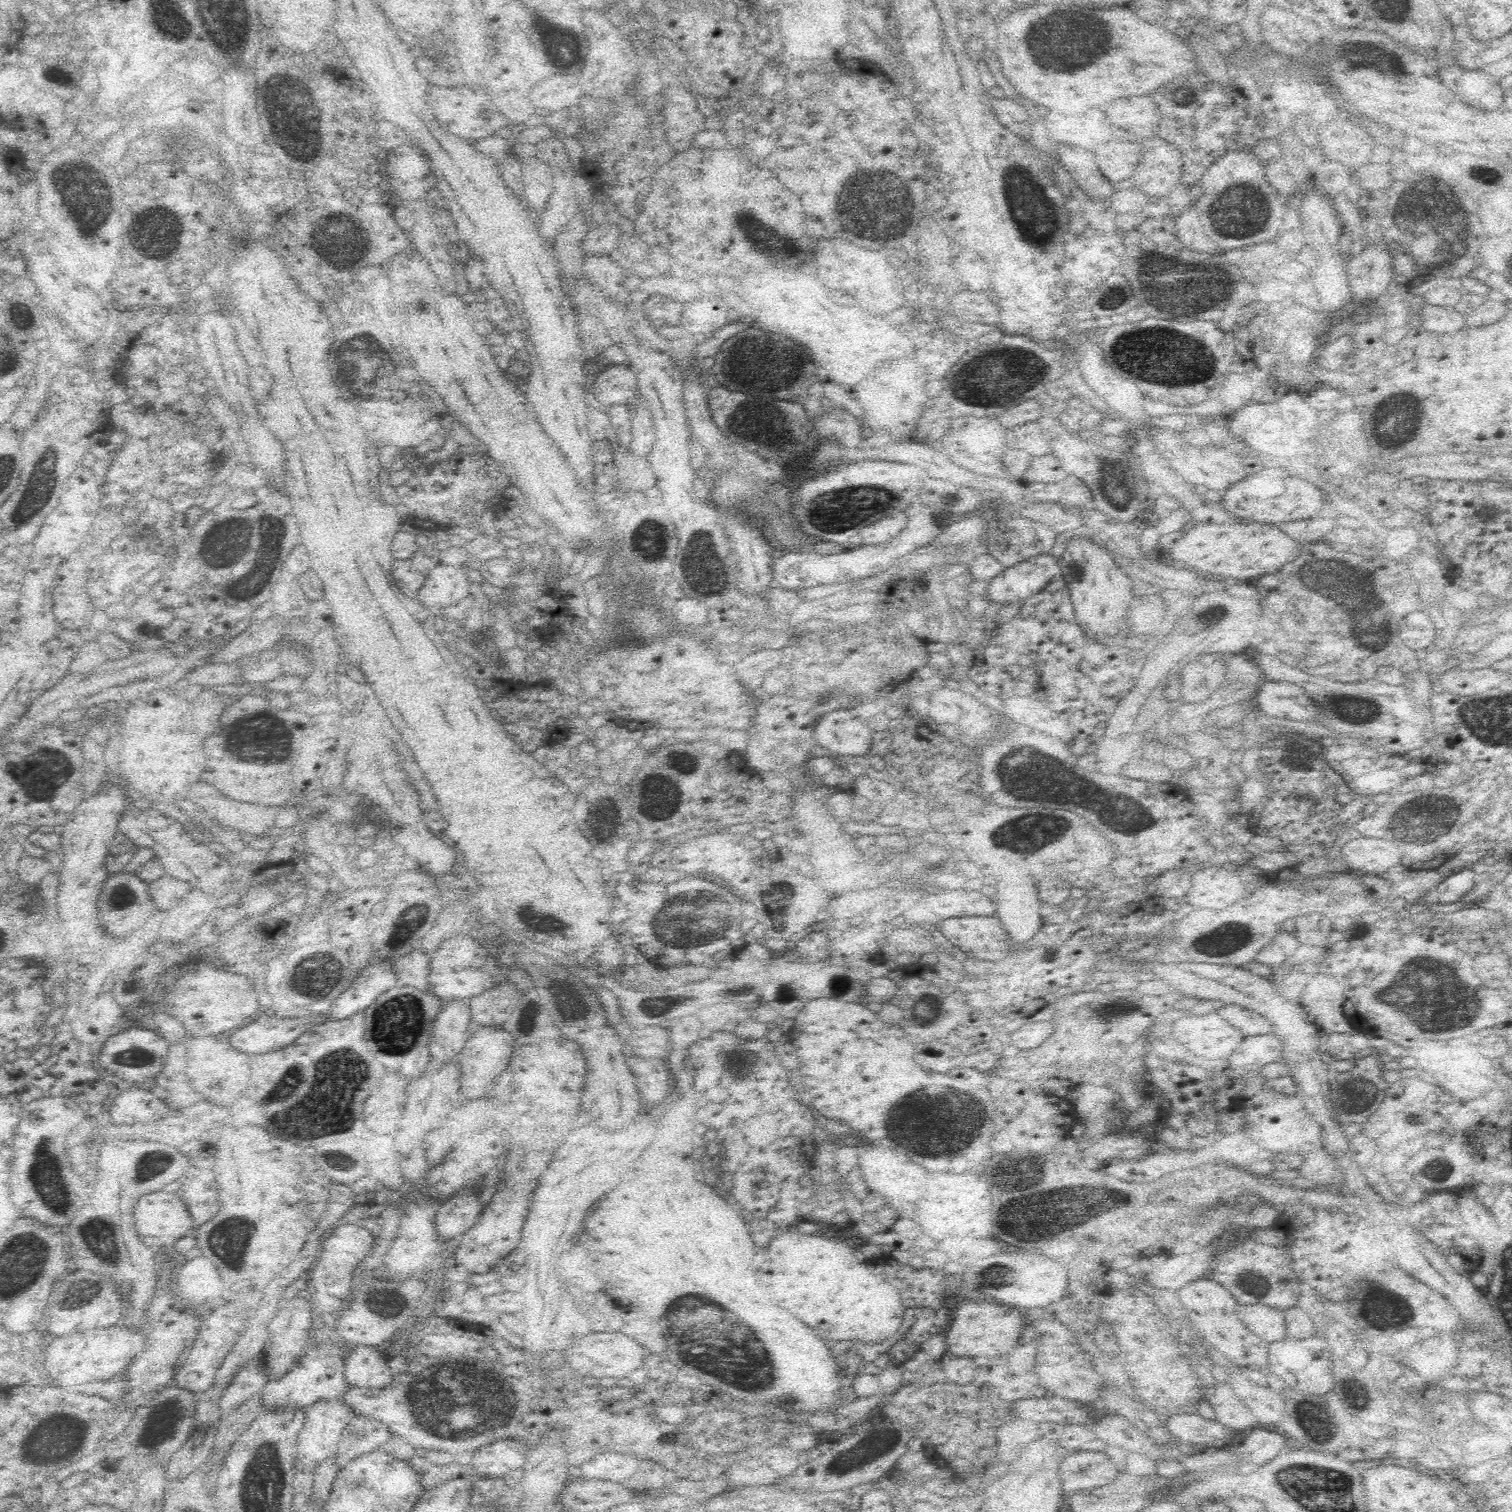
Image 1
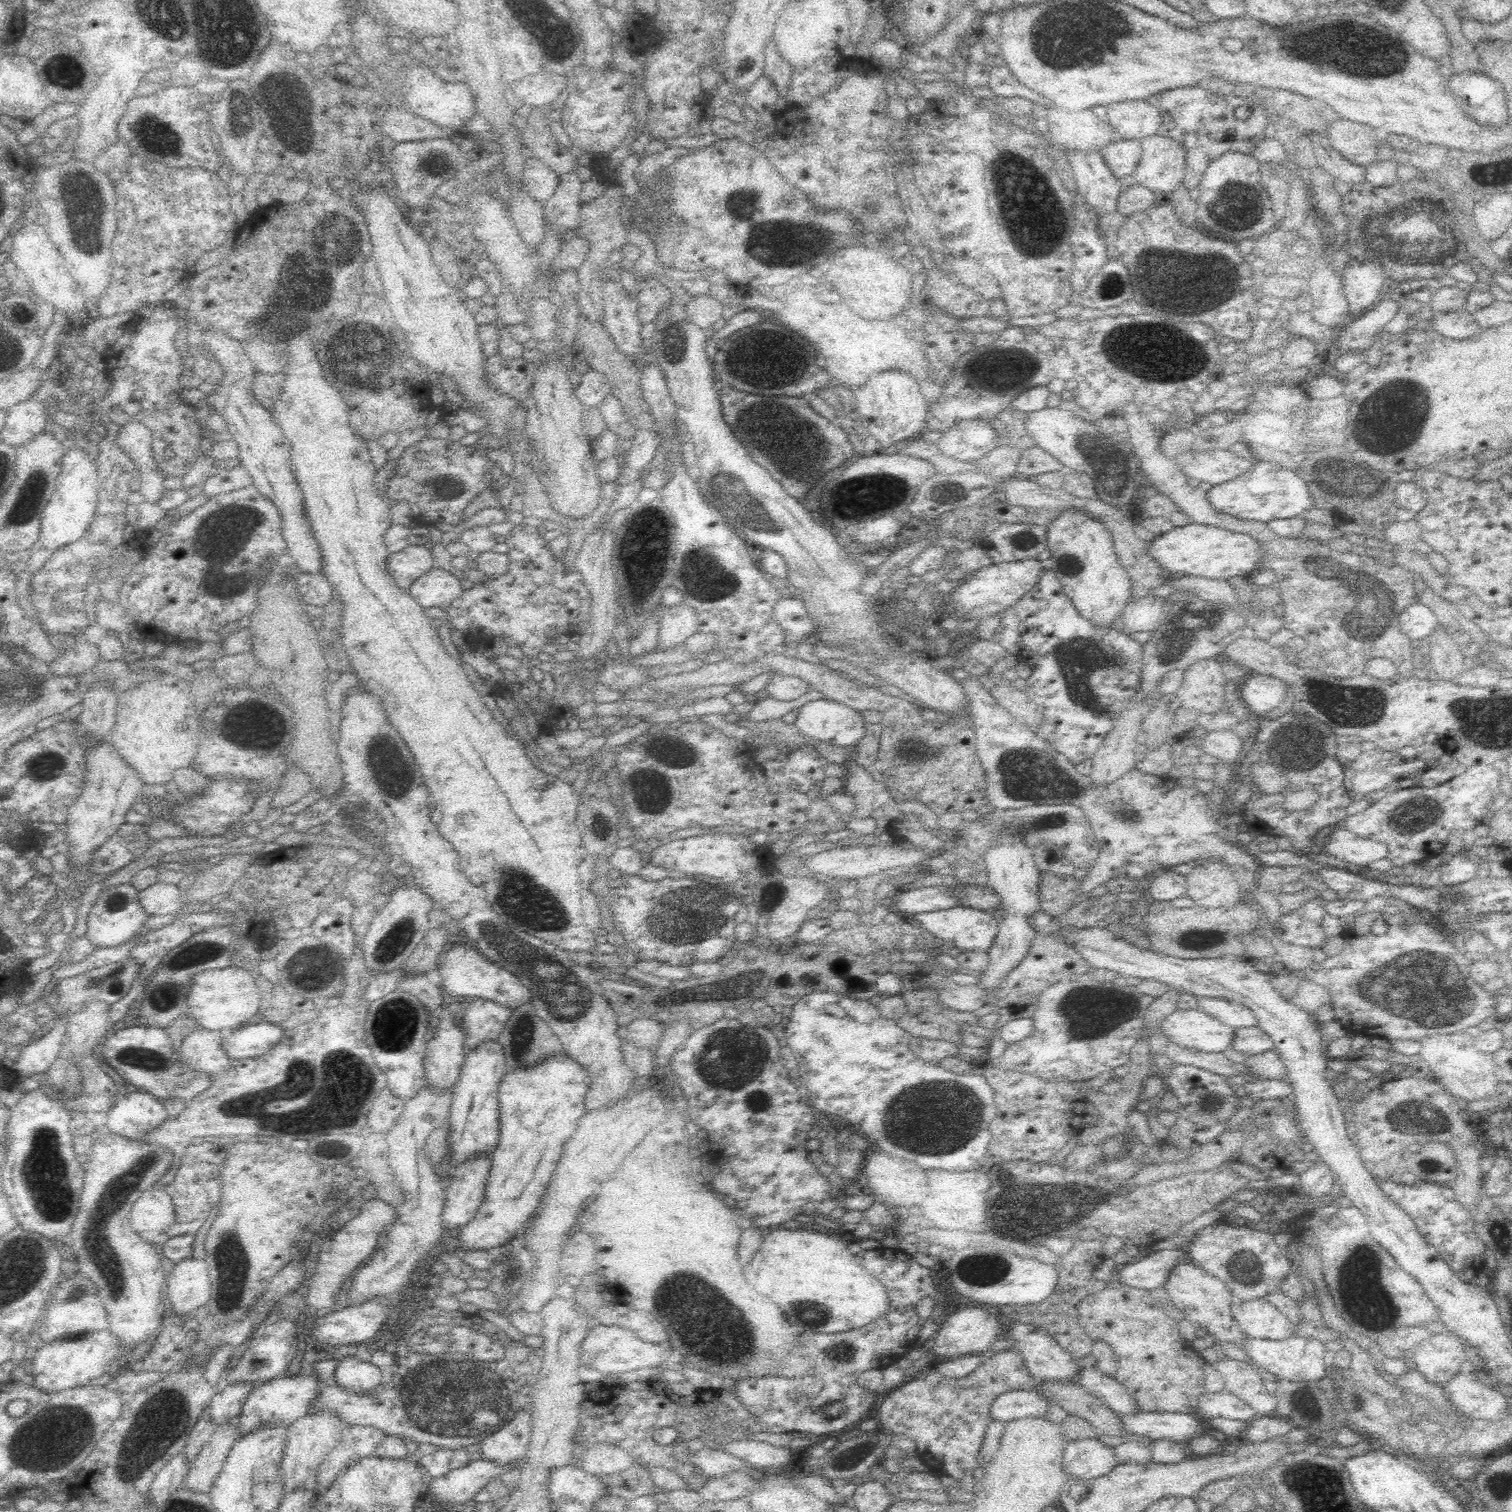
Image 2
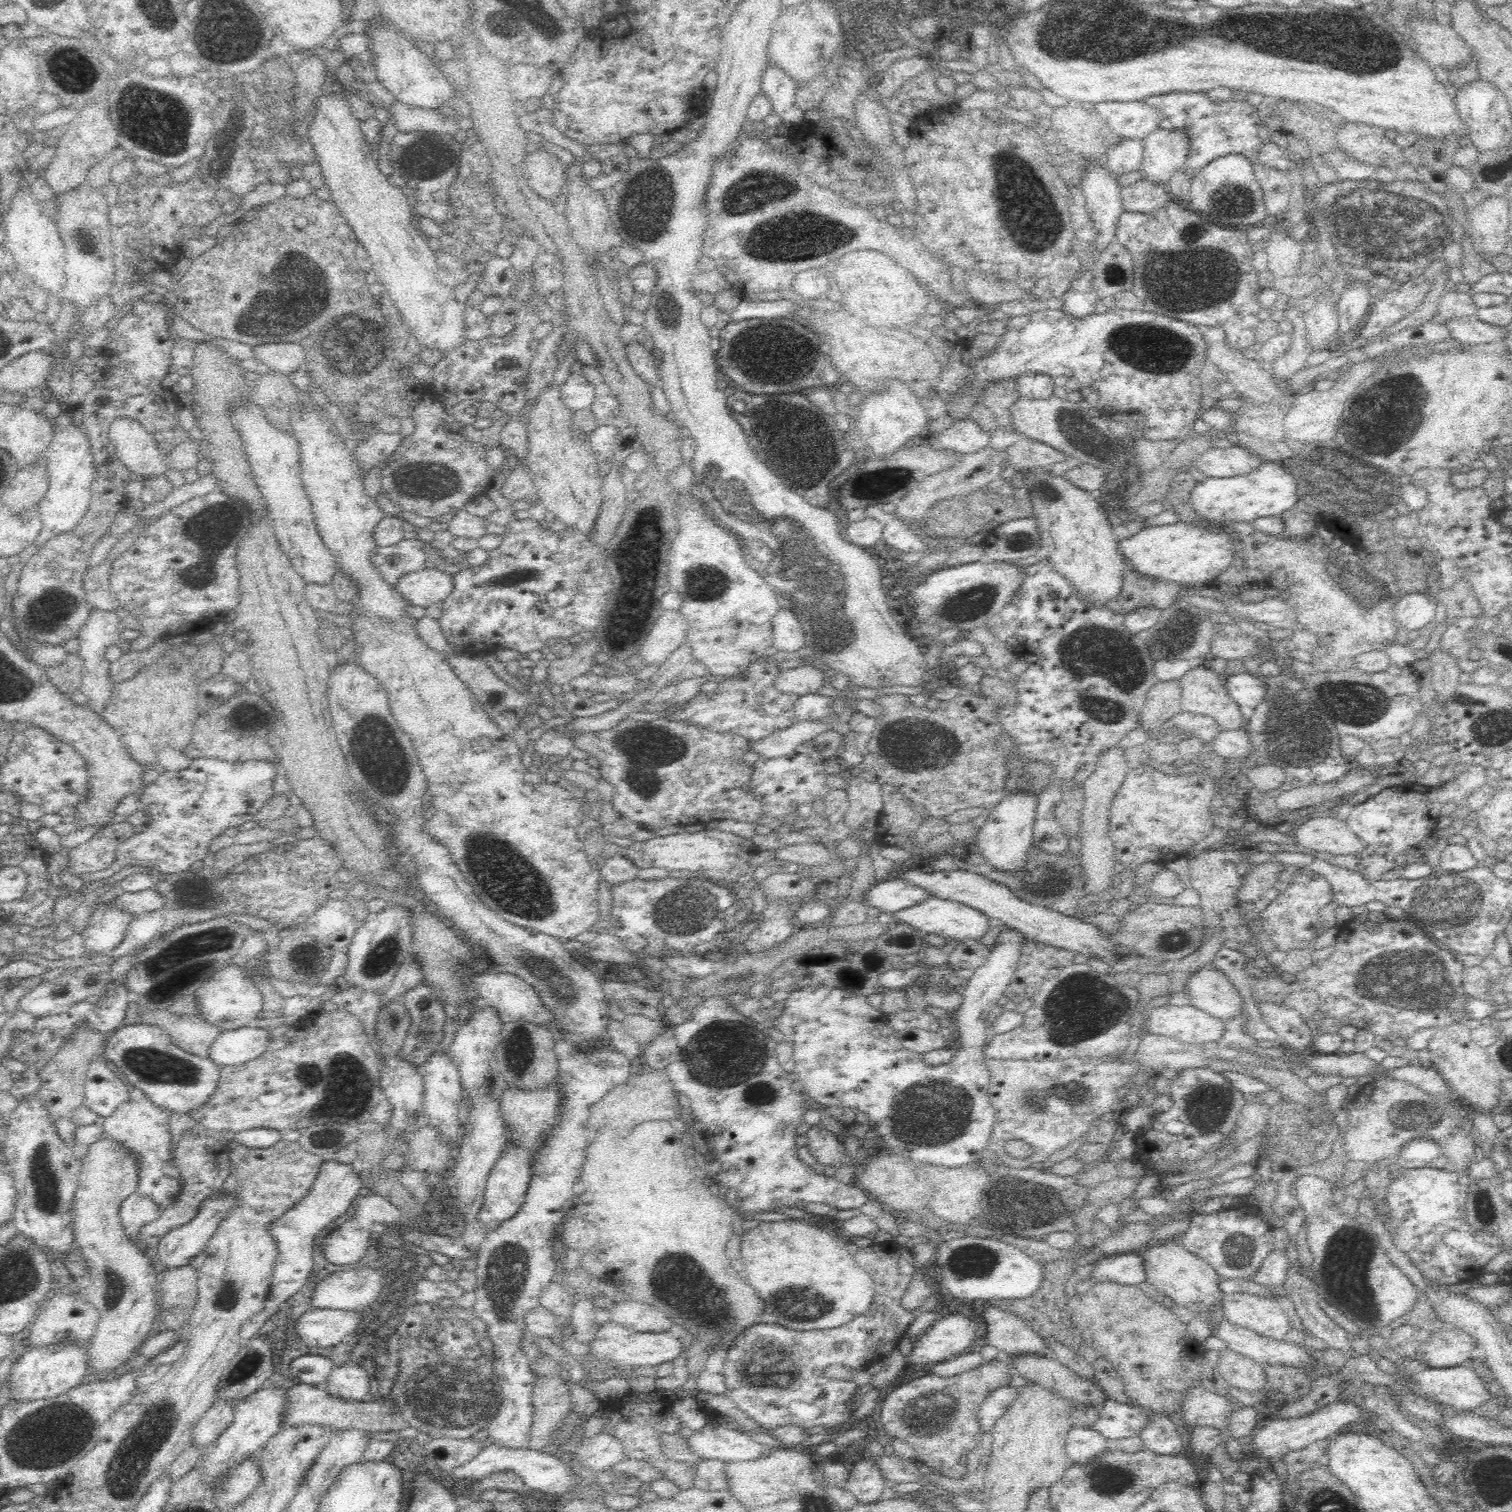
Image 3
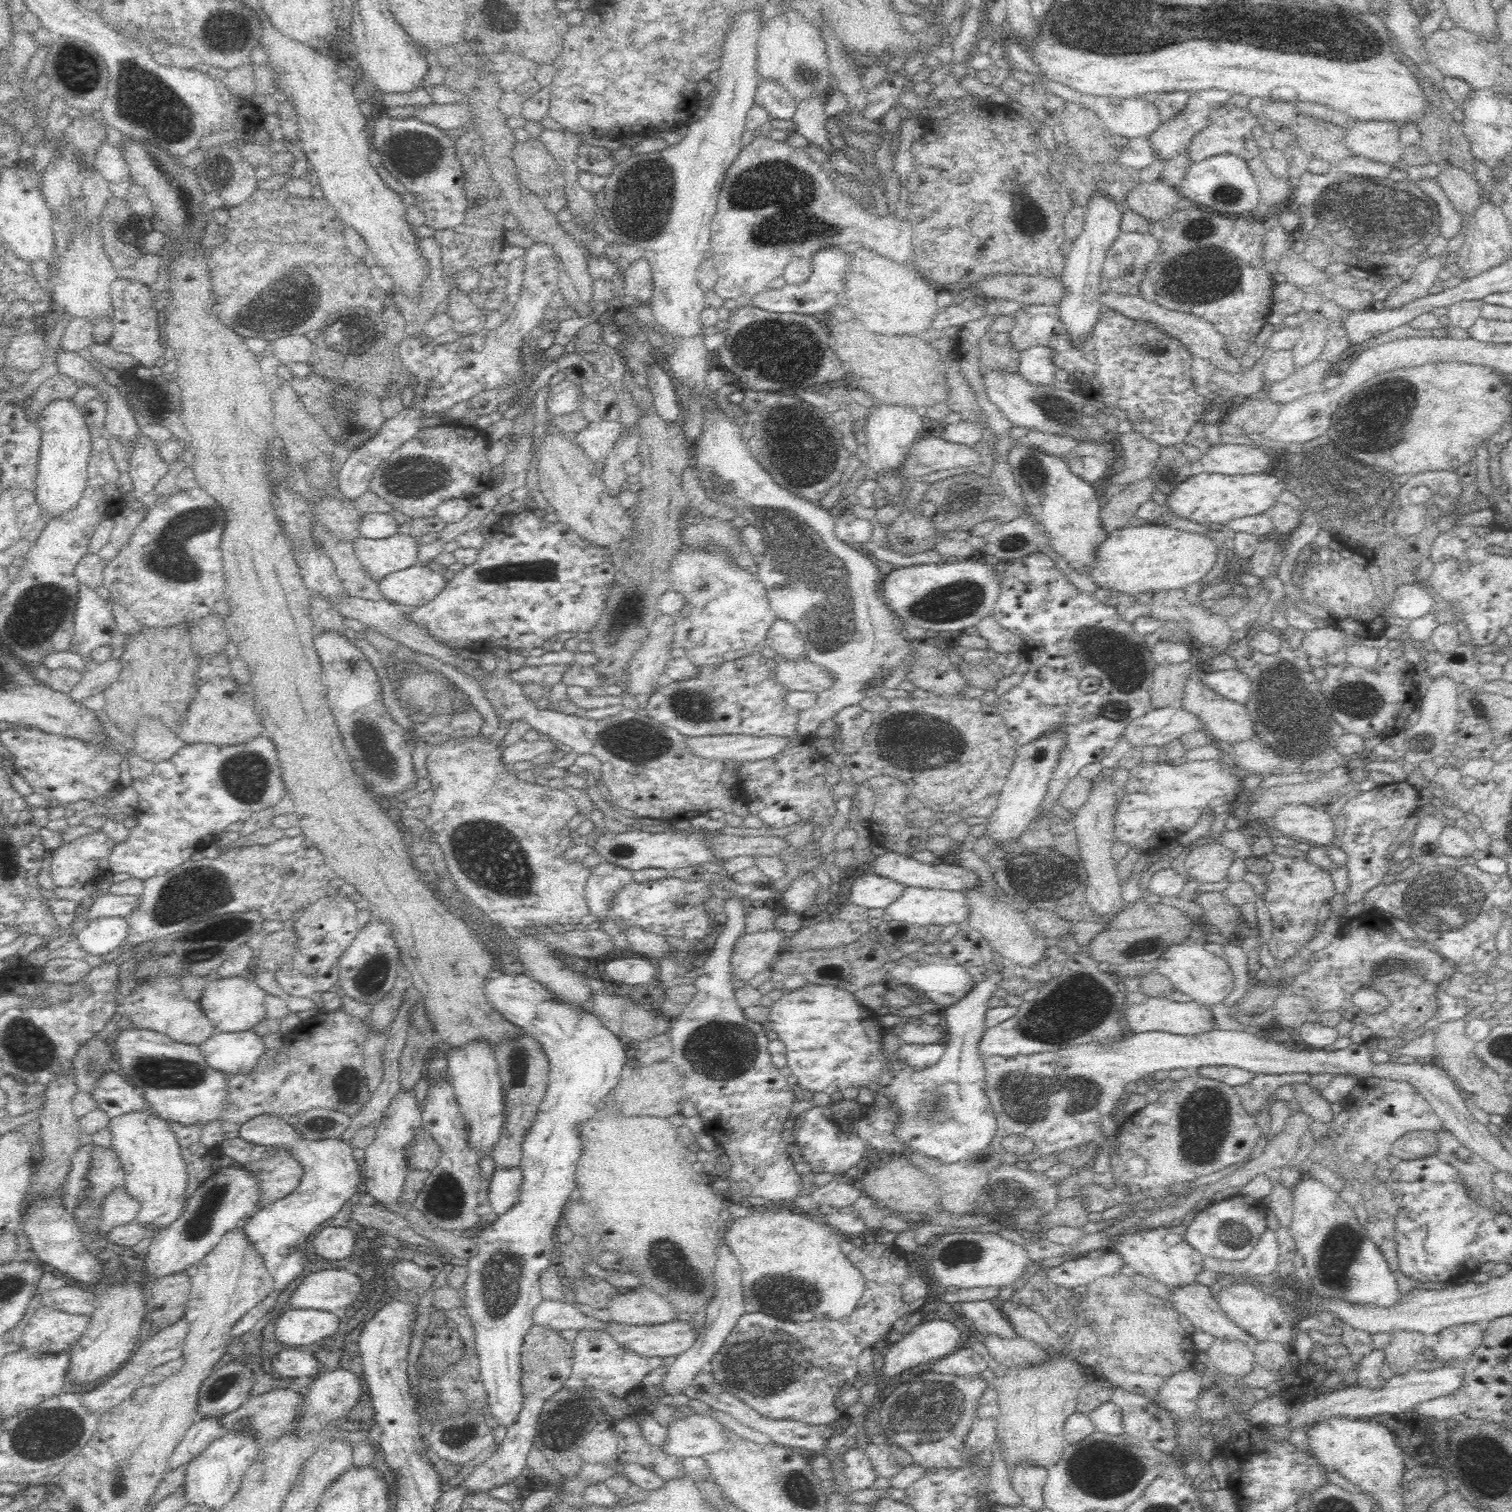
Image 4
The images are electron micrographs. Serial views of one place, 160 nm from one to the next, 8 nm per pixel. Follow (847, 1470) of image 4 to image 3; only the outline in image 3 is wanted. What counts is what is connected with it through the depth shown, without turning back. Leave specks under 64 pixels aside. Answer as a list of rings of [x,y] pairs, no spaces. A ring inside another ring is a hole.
[[[859,1460],[852,1464],[845,1491],[851,1493],[862,1505],[880,1501],[885,1490],[885,1479],[879,1466],[872,1460]]]

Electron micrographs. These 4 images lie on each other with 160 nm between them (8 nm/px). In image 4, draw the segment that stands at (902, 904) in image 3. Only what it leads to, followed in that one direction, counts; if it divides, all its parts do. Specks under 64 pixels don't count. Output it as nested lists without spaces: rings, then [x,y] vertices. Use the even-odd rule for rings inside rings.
[[[874,872],[864,873],[853,882],[849,902],[864,908],[886,908],[895,903],[907,889],[907,886],[894,880],[876,875]]]

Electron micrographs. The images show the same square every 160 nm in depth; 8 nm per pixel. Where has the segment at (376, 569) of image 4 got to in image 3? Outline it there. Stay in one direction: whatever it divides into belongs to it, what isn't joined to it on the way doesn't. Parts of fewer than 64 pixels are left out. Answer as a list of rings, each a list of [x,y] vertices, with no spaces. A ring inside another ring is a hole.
[[[404,539],[396,546],[378,547],[371,559],[386,582],[397,586],[403,576],[429,567],[428,555],[423,546],[418,539]]]

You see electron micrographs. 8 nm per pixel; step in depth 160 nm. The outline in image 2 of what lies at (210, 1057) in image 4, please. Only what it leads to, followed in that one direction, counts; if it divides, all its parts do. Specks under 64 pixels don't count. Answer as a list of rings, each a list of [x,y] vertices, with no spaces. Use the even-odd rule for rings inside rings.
[[[258,1018],[235,1030],[222,1044],[232,1059],[254,1058],[268,1052],[285,1036],[285,1028],[272,1021],[260,1022]]]

